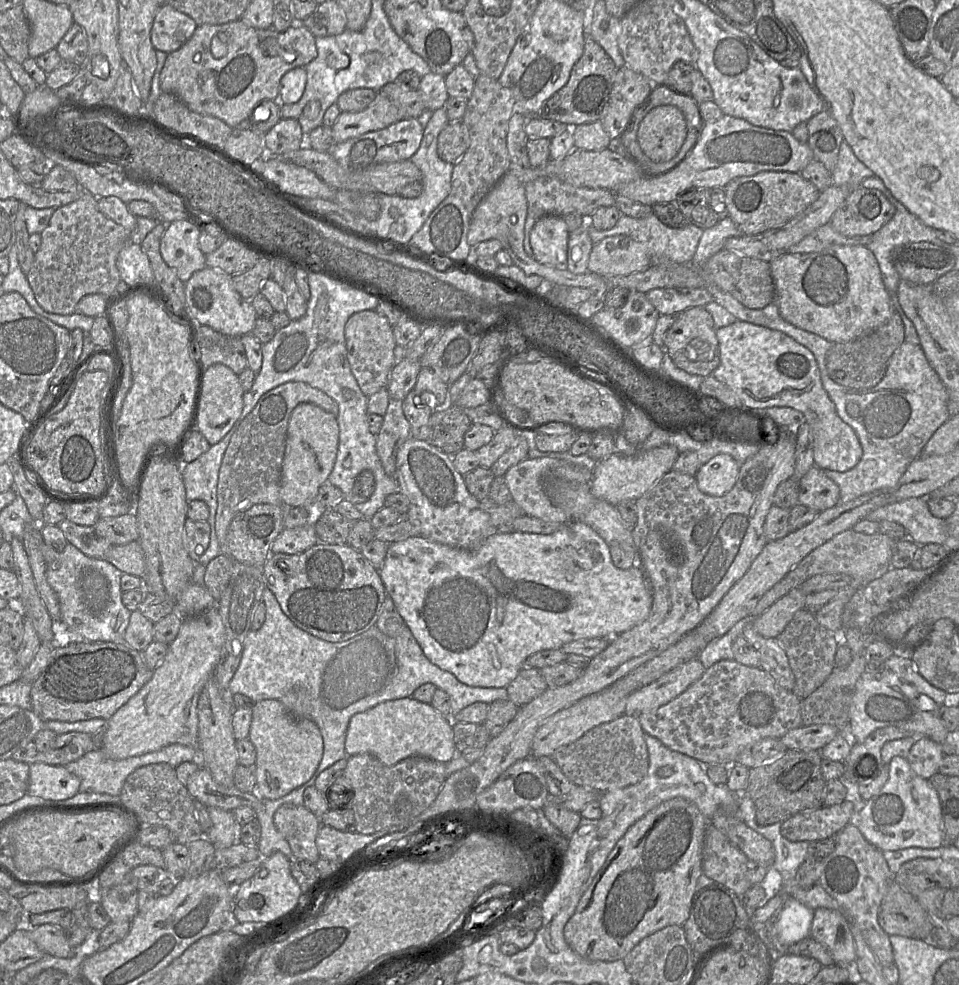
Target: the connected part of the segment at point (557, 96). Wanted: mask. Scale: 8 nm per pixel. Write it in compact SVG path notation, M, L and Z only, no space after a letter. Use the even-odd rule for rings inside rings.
M589 35L585 36L584 52L573 66L569 80L542 105L538 116L574 127L595 122L604 115L617 68L606 51Z

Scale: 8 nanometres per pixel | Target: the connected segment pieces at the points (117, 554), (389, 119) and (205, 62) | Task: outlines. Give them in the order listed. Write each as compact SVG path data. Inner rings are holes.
M138 541L124 545L112 545L105 555L105 560L123 573L142 578L145 570L144 552Z
M377 92L375 99L362 111L341 112L332 126L334 144L377 131L403 119L398 107Z
M241 19L218 25L203 24L196 28L192 37L181 48L167 55L160 73L160 88L162 92L176 96L192 111L219 118L235 128L241 121L249 118L262 101L278 100L280 80L284 74L293 68L304 67L317 56L315 38L299 22L284 31L259 29ZM220 34L225 36L225 42L221 40ZM215 37L225 45L226 52L222 57L215 57L212 52Z

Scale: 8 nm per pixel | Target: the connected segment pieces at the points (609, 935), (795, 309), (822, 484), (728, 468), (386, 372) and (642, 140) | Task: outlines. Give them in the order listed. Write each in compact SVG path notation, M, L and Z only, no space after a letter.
M684 798L666 800L632 824L618 840L564 926L569 947L584 959L611 962L623 959L643 938L667 926L682 926L689 918L696 885L703 874L702 849L708 821Z
M833 245L807 254L785 253L769 264L781 317L832 343L865 335L886 323L894 313L878 262L863 245Z
M816 465L798 481L798 504L818 513L835 506L839 502L839 495L837 484Z
M718 454L700 466L695 479L699 490L709 496L720 497L735 485L739 465L729 454Z
M363 310L352 314L345 325L345 340L351 371L363 394L370 397L386 388L400 351L387 318L376 310Z
M661 105L649 111L639 124L637 140L643 153L653 162L673 159L687 137L682 111L672 105Z

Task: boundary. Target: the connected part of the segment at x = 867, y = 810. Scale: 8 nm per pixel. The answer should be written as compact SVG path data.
M894 756L889 762L889 778L880 792L863 802L853 822L863 837L880 851L909 847L933 849L942 845L942 813L938 793L929 780L917 776L907 759Z

